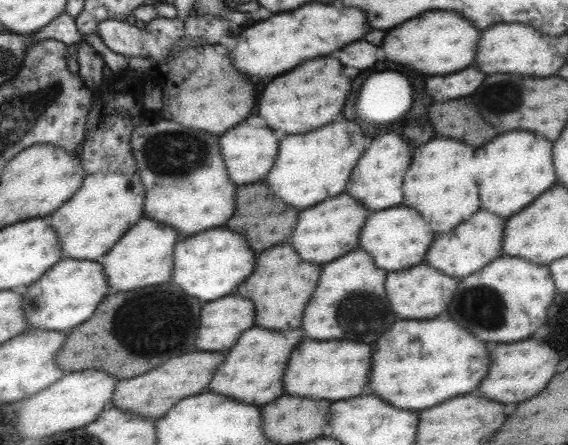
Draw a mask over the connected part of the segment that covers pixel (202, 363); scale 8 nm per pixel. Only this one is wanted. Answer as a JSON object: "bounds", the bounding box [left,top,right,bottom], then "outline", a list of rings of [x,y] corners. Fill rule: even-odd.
{"bounds":[111,353,223,420],"outline":[[[187,353],[169,359],[161,367],[137,375],[129,379],[120,379],[115,386],[113,394],[113,403],[111,406],[119,407],[125,411],[131,411],[143,417],[149,417],[158,420],[163,417],[179,400],[197,395],[207,389],[213,374],[217,371],[217,365],[223,361],[223,355],[219,353]]]}

